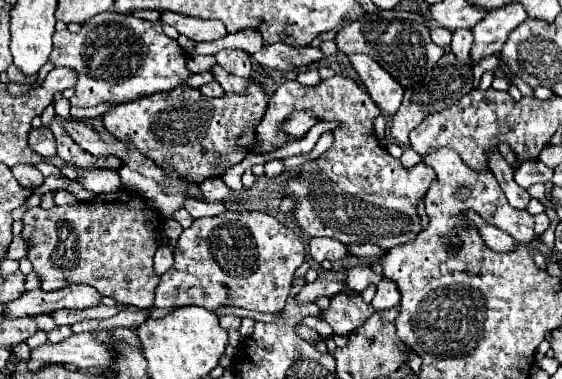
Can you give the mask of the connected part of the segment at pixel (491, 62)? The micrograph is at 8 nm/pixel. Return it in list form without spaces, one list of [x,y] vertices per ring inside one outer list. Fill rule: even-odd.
[[[486,57],[486,59],[482,59],[482,63],[478,63],[474,67],[474,87],[478,87],[478,81],[480,81],[480,77],[482,77],[484,71],[500,71],[500,65],[502,65],[502,61],[498,57]]]

